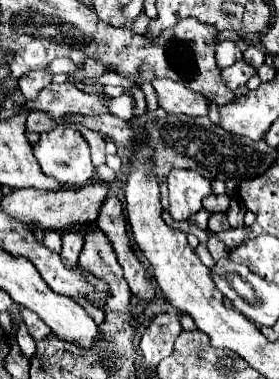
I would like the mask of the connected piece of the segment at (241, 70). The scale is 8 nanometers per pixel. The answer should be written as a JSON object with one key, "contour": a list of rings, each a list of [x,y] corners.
{"contour":[[[244,59],[236,61],[232,67],[222,71],[222,77],[226,79],[226,85],[230,89],[238,89],[240,85],[246,85],[250,81],[250,77],[254,77],[254,75],[256,75],[256,67],[248,65]]]}

